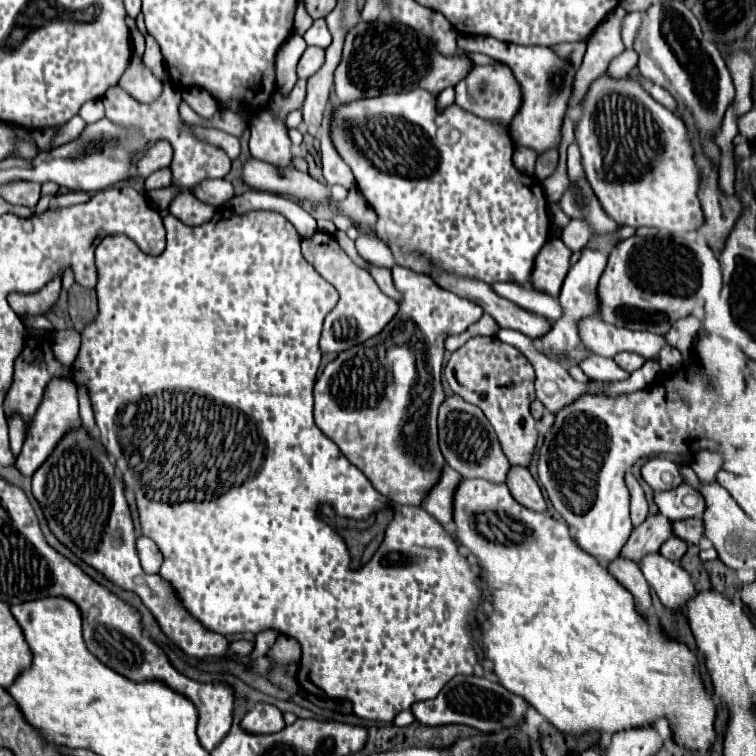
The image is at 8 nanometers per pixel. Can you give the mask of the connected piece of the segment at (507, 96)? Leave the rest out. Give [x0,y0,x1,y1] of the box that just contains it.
[456,64,522,126]

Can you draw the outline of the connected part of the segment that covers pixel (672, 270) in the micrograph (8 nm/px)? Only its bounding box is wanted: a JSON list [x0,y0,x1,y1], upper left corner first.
[598,236,722,336]

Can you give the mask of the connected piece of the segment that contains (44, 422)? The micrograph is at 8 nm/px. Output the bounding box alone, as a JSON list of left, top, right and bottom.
[16,380,80,478]

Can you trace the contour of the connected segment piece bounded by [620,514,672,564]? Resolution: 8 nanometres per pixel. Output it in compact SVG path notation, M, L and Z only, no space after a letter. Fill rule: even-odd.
M654 514L648 516L638 528L632 530L628 542L622 548L622 558L628 558L636 564L640 564L640 560L652 552L658 552L660 546L672 536L672 522L668 522L666 516L662 514Z

